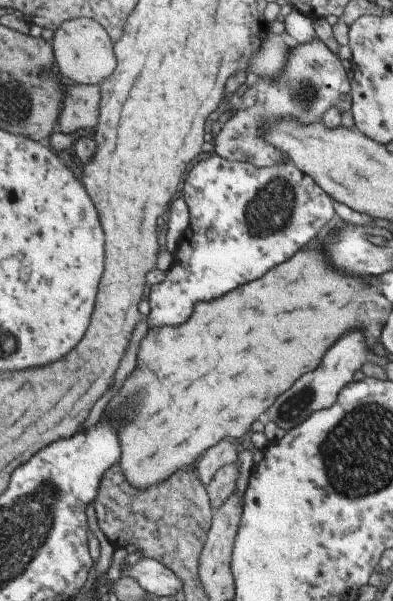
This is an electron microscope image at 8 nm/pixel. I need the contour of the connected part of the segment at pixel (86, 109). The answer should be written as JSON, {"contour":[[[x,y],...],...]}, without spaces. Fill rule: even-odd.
{"contour":[[[75,83],[63,97],[57,130],[71,135],[79,130],[95,130],[100,116],[100,86]]]}

